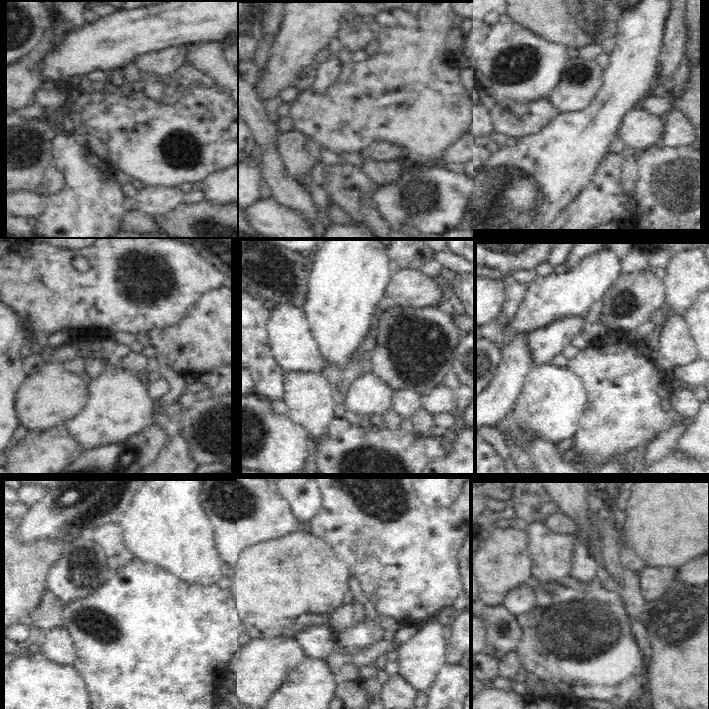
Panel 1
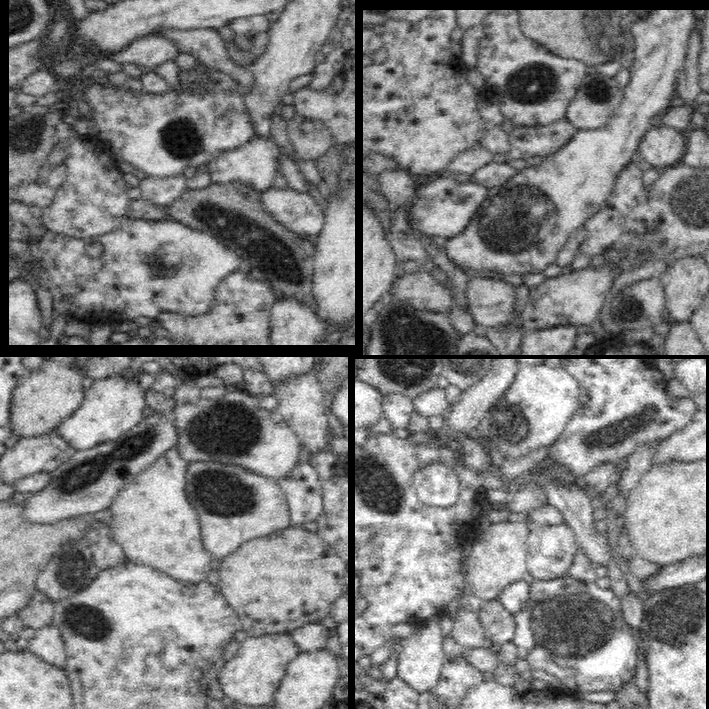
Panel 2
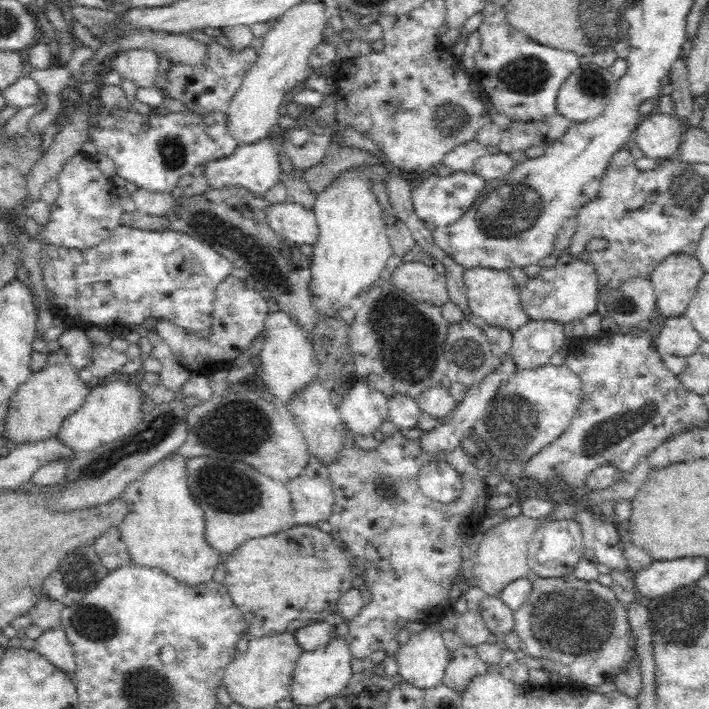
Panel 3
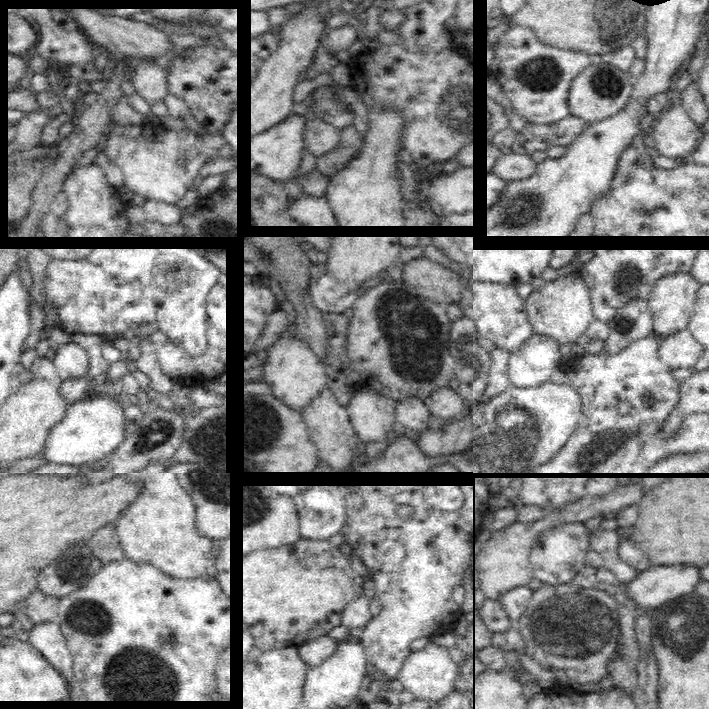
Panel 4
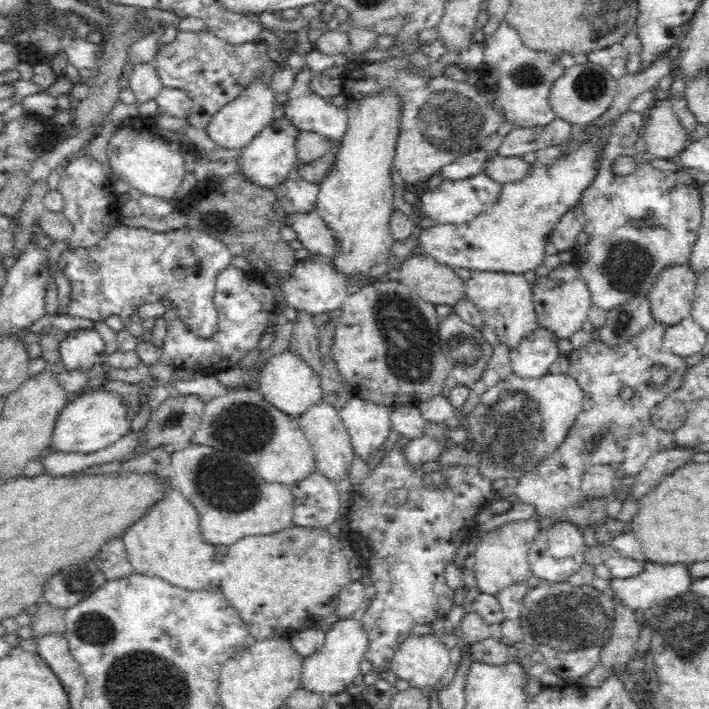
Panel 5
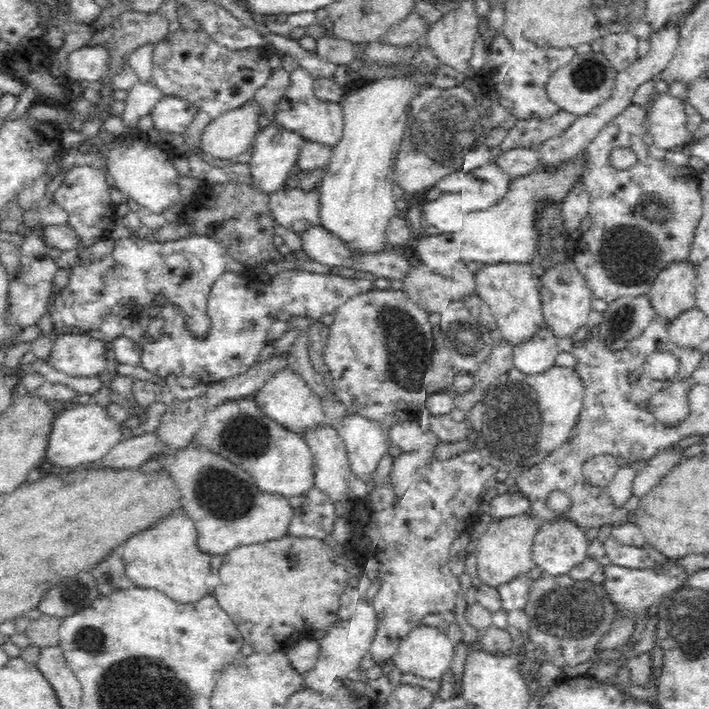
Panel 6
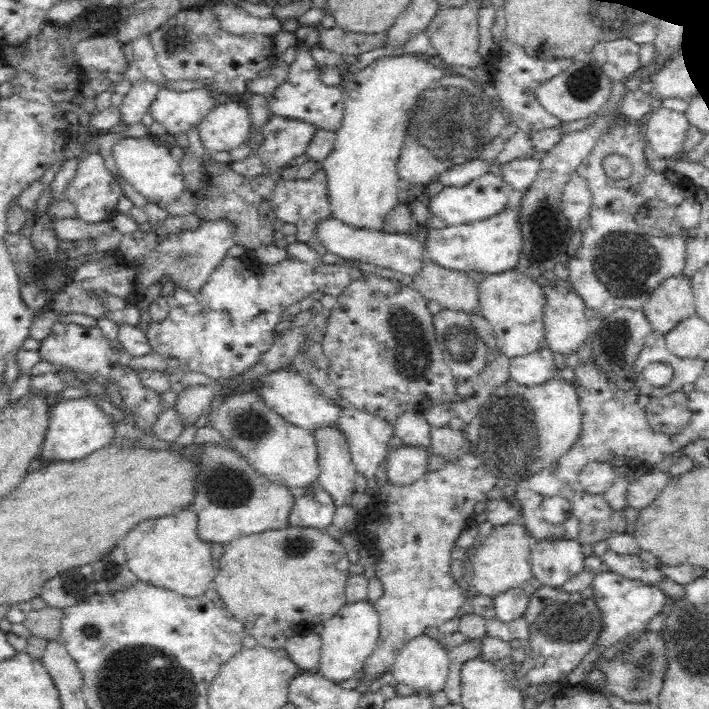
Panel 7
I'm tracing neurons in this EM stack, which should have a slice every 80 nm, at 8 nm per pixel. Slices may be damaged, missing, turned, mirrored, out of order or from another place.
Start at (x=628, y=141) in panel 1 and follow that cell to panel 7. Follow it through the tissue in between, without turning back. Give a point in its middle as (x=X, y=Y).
(x=665, y=133)

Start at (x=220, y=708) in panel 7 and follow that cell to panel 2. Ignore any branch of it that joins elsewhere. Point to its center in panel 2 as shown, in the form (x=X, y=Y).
(x=251, y=677)

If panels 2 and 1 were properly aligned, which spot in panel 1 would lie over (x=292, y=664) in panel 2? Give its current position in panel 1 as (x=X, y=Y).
(x=295, y=668)

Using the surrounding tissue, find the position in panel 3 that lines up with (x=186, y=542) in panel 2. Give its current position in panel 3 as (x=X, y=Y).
(x=193, y=540)

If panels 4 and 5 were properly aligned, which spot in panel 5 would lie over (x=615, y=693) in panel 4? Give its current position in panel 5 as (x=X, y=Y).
(x=613, y=688)

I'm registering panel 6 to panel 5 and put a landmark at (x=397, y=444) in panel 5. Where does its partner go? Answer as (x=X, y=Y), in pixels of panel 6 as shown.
(x=394, y=453)

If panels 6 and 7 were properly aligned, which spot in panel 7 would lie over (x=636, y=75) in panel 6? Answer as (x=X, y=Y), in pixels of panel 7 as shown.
(x=633, y=84)

